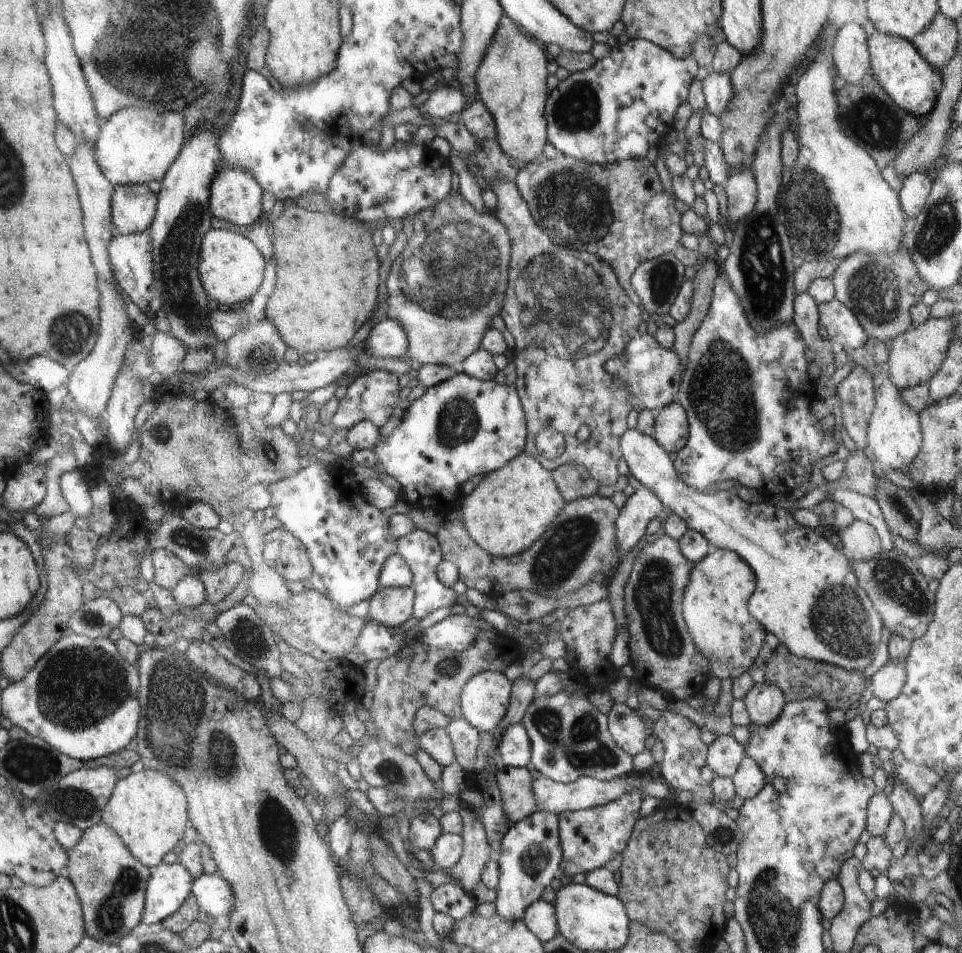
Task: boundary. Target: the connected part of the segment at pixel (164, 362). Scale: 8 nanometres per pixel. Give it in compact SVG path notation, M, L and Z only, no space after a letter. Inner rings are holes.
M156 331L152 340L150 364L162 376L170 378L176 370L182 369L182 360L187 348L172 334Z

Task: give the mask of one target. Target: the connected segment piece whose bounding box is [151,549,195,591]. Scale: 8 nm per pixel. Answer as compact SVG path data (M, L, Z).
M166 549L152 551L154 578L153 581L171 591L176 588L182 577L195 574L188 565L185 565L173 552Z

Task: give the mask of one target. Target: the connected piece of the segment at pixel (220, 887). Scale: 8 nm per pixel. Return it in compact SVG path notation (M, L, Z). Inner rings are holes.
M202 873L193 879L191 893L198 901L201 915L211 921L218 915L231 914L234 908L234 896L228 882L219 873Z

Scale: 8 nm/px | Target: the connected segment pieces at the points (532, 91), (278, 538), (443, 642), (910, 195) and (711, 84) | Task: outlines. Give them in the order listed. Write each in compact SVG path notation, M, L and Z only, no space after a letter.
M503 16L498 30L494 34L491 48L483 56L478 70L475 72L476 96L486 105L495 120L497 140L501 149L510 157L515 158L524 165L536 160L542 154L546 144L546 98L550 92L546 88L546 54L538 44L530 38L522 36L518 26L512 22L511 17Z
M284 528L264 532L262 558L288 583L294 581L308 583L314 574L314 566L307 555L307 549Z
M449 615L426 628L420 640L433 649L464 652L479 640L480 630L468 615Z
M923 169L910 173L899 190L899 201L902 210L911 221L924 208L931 191L931 182Z
M711 71L702 83L706 111L719 118L734 98L734 85L729 73Z

